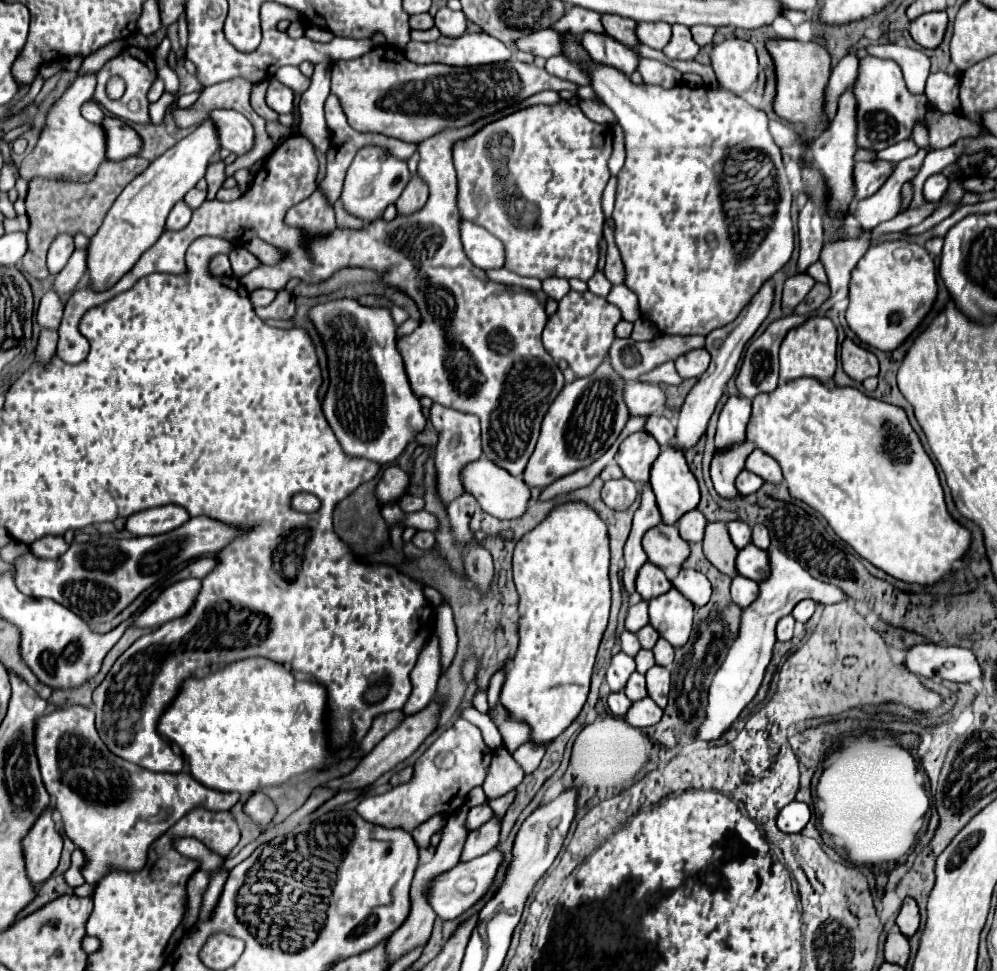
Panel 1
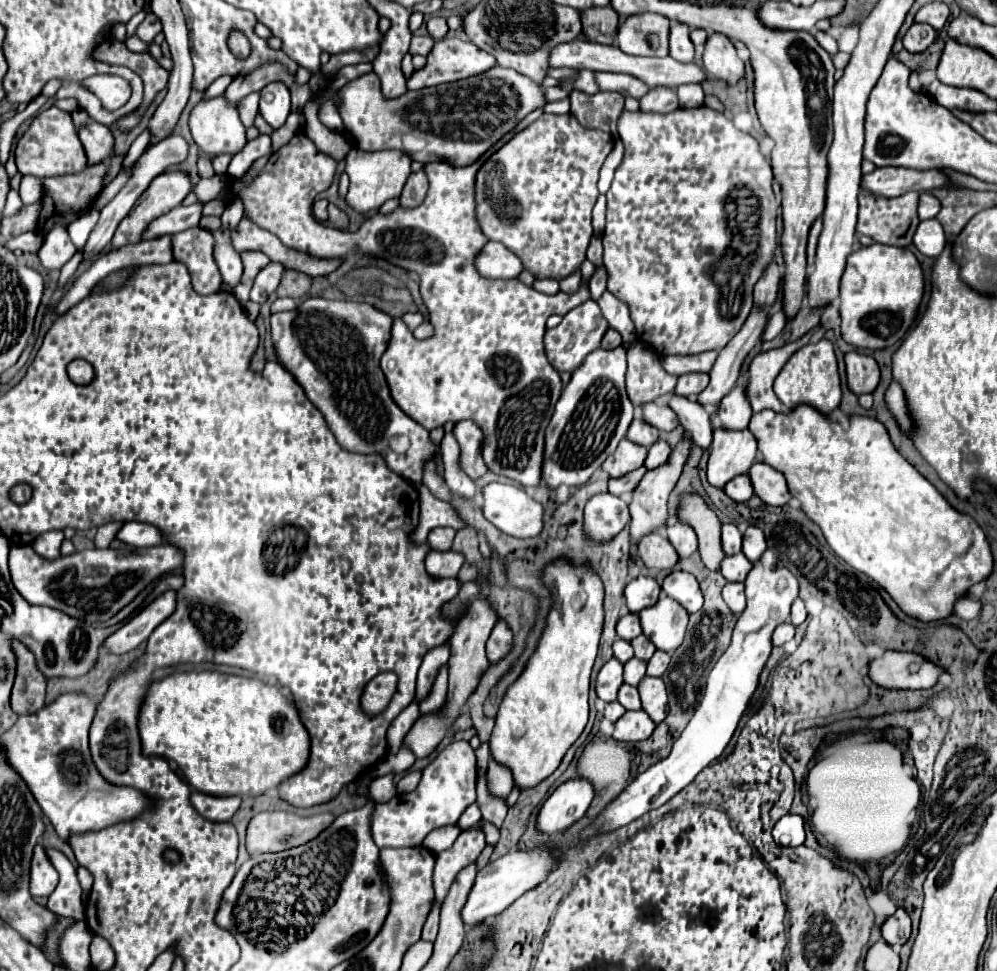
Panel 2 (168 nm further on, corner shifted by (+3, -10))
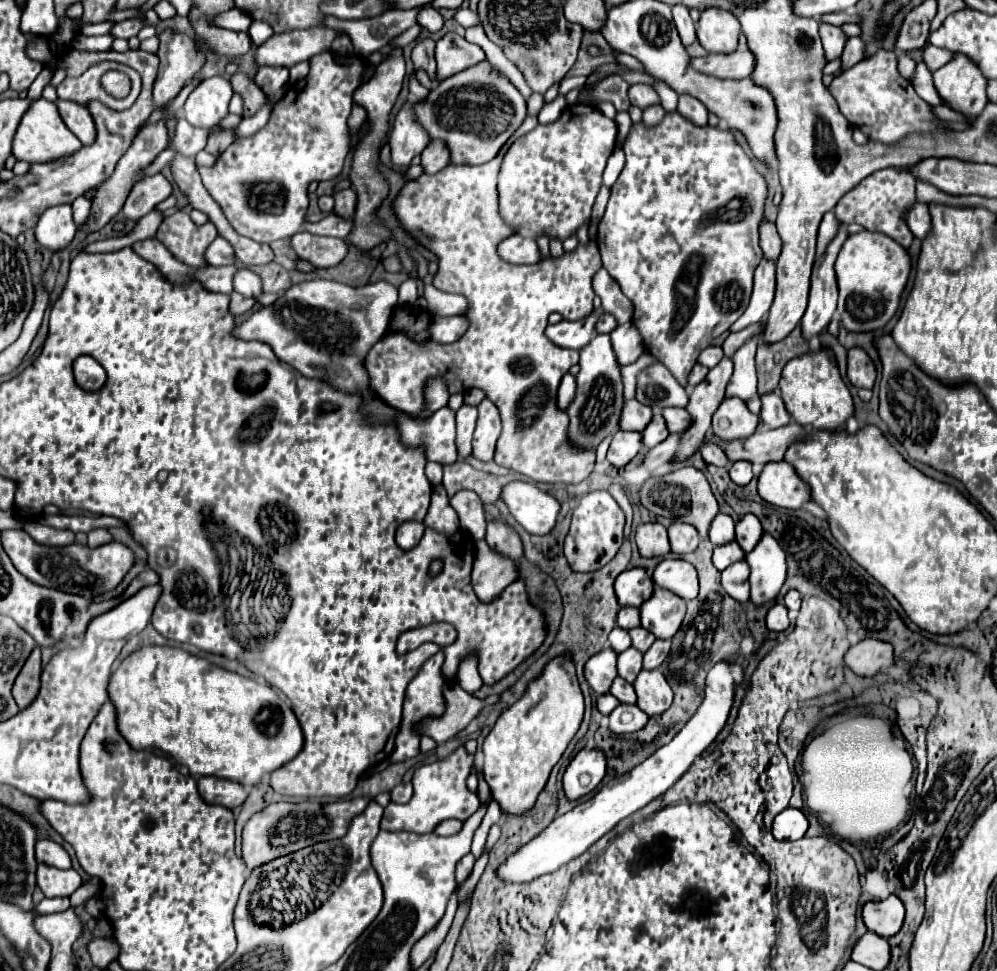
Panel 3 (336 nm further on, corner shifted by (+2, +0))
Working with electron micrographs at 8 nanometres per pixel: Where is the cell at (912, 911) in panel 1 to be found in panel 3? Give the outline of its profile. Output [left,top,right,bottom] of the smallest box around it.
[862,896,904,938]

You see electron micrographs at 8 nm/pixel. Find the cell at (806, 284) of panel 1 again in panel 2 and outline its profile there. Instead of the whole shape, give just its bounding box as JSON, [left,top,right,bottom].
[761,312,785,342]

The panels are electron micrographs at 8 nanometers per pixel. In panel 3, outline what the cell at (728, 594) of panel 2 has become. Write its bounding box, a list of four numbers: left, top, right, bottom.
[722,560,750,604]

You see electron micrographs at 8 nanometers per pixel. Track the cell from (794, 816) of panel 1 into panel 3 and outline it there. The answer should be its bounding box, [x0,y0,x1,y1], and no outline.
[772,808,808,840]

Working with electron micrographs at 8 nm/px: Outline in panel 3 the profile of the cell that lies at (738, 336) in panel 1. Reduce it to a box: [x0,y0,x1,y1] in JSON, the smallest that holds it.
[760,220,782,262]

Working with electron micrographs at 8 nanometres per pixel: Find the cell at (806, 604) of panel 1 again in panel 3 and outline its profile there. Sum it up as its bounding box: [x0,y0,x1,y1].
[784,590,802,616]

